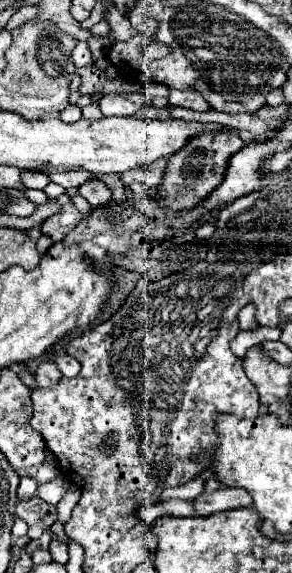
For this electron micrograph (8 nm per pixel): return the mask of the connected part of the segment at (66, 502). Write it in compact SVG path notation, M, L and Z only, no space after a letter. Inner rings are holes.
M71 486L71 488L67 490L67 494L61 498L61 502L57 504L57 520L59 520L61 524L65 524L65 522L71 518L71 510L73 510L73 506L79 502L79 496L81 496L79 488L77 488L77 486Z

